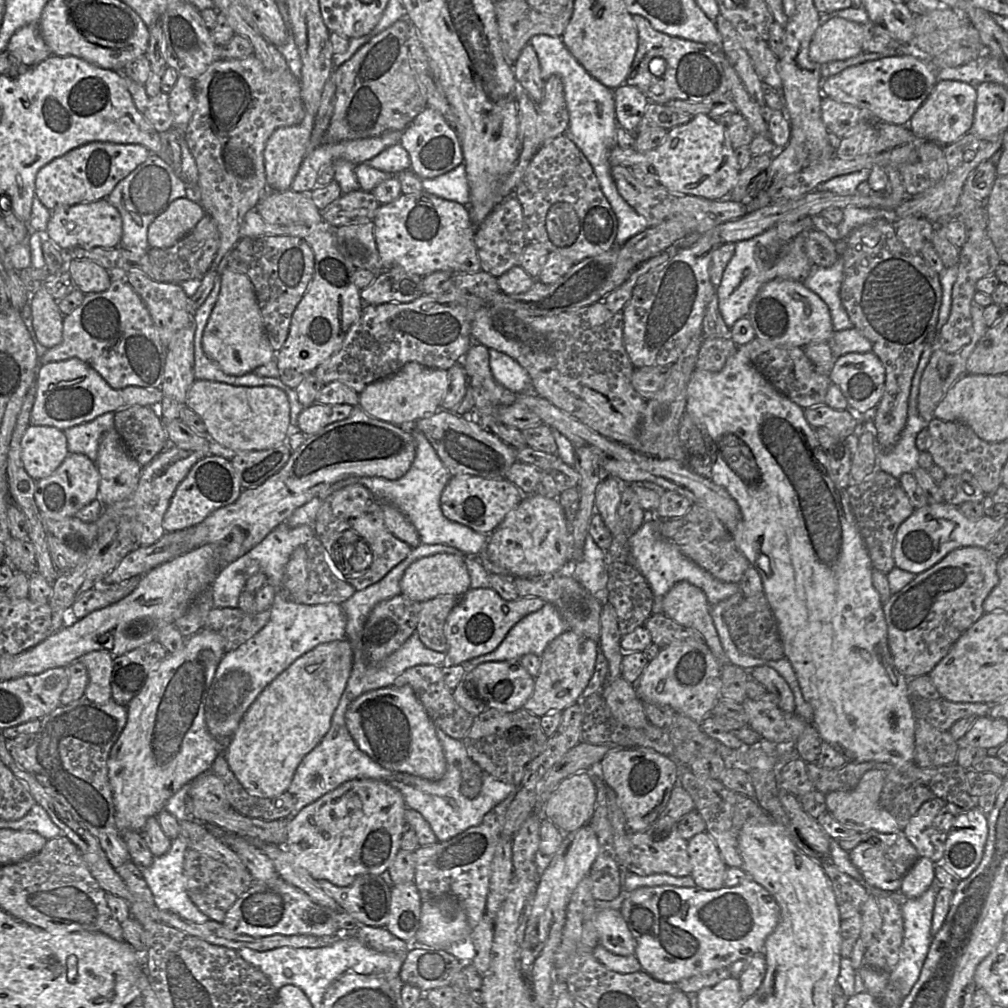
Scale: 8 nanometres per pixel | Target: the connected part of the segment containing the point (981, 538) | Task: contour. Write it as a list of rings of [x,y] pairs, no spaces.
[[[945,502],[926,504],[920,509],[915,509],[897,529],[893,547],[895,567],[917,575],[940,562],[955,549],[969,546],[986,548],[1002,529],[1006,519],[1006,516],[987,515],[969,519],[957,506]]]

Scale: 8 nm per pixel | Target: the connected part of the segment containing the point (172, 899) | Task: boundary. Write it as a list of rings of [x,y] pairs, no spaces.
[[[179,834],[176,839],[171,841],[167,853],[159,857],[153,857],[151,865],[139,868],[153,894],[154,903],[158,909],[170,911],[195,923],[203,923],[210,919],[194,904],[187,892],[186,877],[184,876],[184,861],[187,849],[186,839]]]

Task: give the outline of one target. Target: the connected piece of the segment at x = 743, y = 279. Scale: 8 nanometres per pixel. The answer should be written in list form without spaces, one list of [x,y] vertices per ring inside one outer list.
[[[806,217],[794,223],[780,223],[757,236],[735,243],[734,255],[724,270],[720,285],[716,288],[718,308],[728,327],[731,328],[739,319],[747,316],[751,303],[765,283],[774,279],[804,282],[809,277],[812,266],[815,265],[805,252],[805,242],[812,229],[812,217]]]

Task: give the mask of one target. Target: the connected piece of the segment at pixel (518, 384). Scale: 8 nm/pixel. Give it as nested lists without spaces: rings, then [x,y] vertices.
[[[489,349],[489,365],[494,379],[509,391],[530,392],[531,383],[526,370],[507,354]]]

